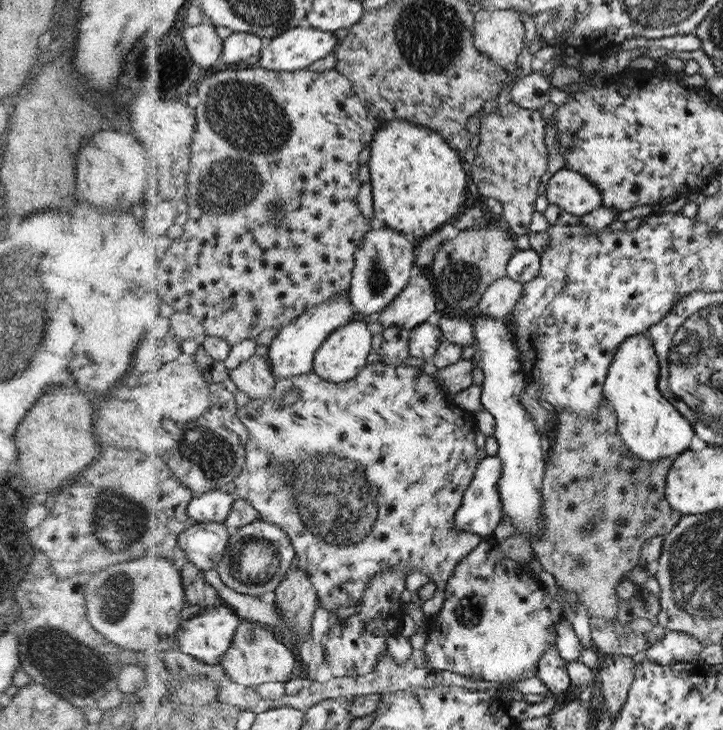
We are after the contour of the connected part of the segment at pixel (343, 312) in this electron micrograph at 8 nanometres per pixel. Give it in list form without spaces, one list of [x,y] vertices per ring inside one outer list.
[[[351,291],[345,296],[339,296],[327,303],[315,306],[301,318],[292,321],[292,324],[279,330],[278,336],[270,345],[268,355],[271,356],[271,363],[278,380],[302,376],[315,370],[315,358],[317,352],[329,339],[335,330],[346,326],[354,321],[354,314],[358,311],[354,307],[354,300],[351,299]]]

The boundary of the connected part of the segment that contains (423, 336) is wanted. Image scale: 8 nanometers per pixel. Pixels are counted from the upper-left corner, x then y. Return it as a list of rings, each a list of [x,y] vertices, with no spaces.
[[[427,321],[413,327],[410,337],[410,355],[429,361],[438,352],[439,345],[443,342],[443,331],[439,325]]]

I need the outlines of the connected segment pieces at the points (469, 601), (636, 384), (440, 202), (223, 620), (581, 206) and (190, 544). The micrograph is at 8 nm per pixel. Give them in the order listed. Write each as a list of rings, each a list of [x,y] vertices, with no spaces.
[[[492,534],[484,537],[479,547],[459,564],[446,588],[446,596],[447,600],[442,604],[440,612],[428,624],[426,644],[422,648],[429,666],[500,684],[537,676],[539,660],[549,648],[555,646],[558,639],[556,625],[563,608],[548,592],[538,588],[536,580],[528,576],[522,566],[518,566],[518,561],[510,560],[502,552]]]
[[[646,334],[632,336],[615,352],[603,388],[603,397],[617,413],[624,444],[636,456],[650,462],[664,457],[676,458],[690,449],[694,436],[692,425],[659,391],[659,376],[659,362],[651,338]]]
[[[394,120],[381,126],[371,149],[369,165],[373,174],[375,216],[386,226],[423,239],[460,214],[470,176],[466,176],[461,158],[440,134]]]
[[[228,605],[200,610],[180,627],[178,649],[203,660],[206,664],[220,665],[223,656],[232,648],[236,633],[243,622],[244,618]]]
[[[564,168],[552,175],[546,187],[545,196],[549,204],[576,216],[583,217],[603,207],[599,188],[596,188],[583,173]]]
[[[198,522],[192,528],[183,532],[180,536],[180,544],[182,549],[187,553],[188,561],[198,566],[202,571],[216,570],[218,564],[222,562],[226,548],[230,548],[230,534],[224,523],[219,522]]]

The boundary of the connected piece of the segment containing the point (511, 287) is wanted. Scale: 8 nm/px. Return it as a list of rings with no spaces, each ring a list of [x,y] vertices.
[[[504,276],[495,280],[483,292],[482,298],[475,306],[475,314],[502,319],[510,314],[523,295],[524,283]]]

